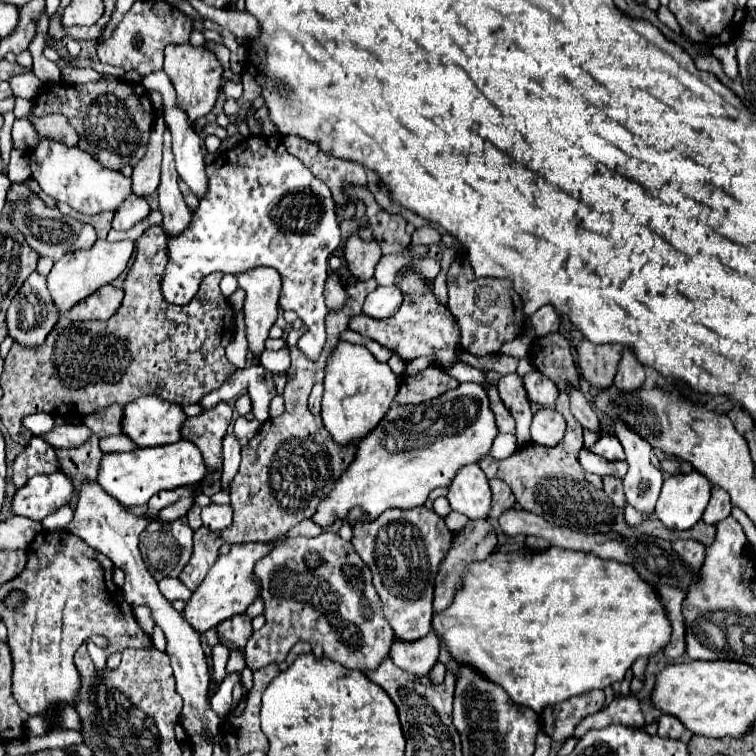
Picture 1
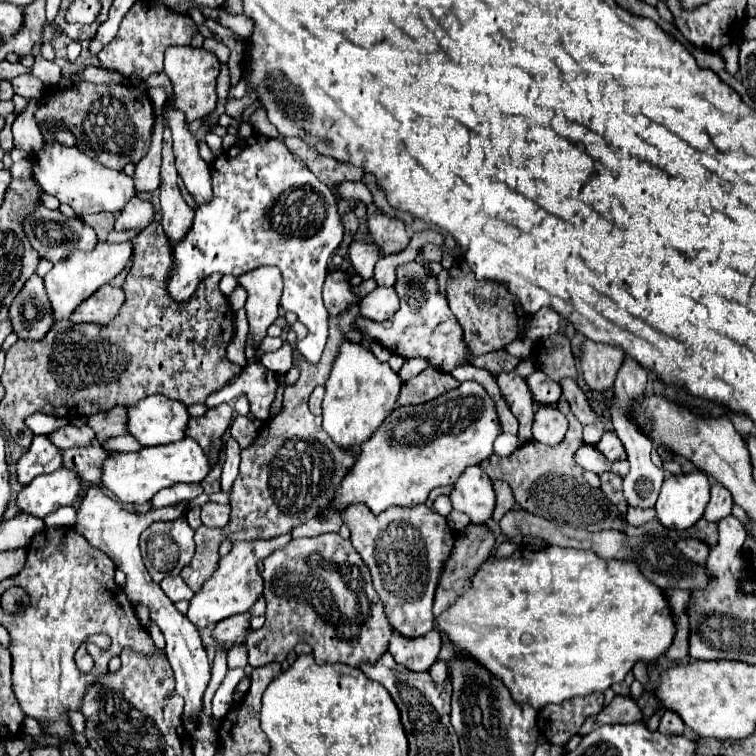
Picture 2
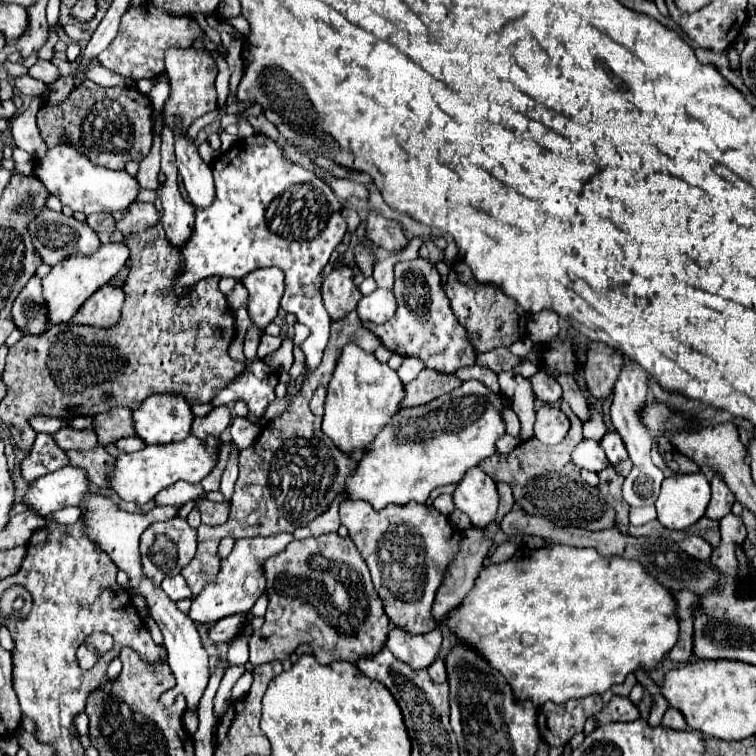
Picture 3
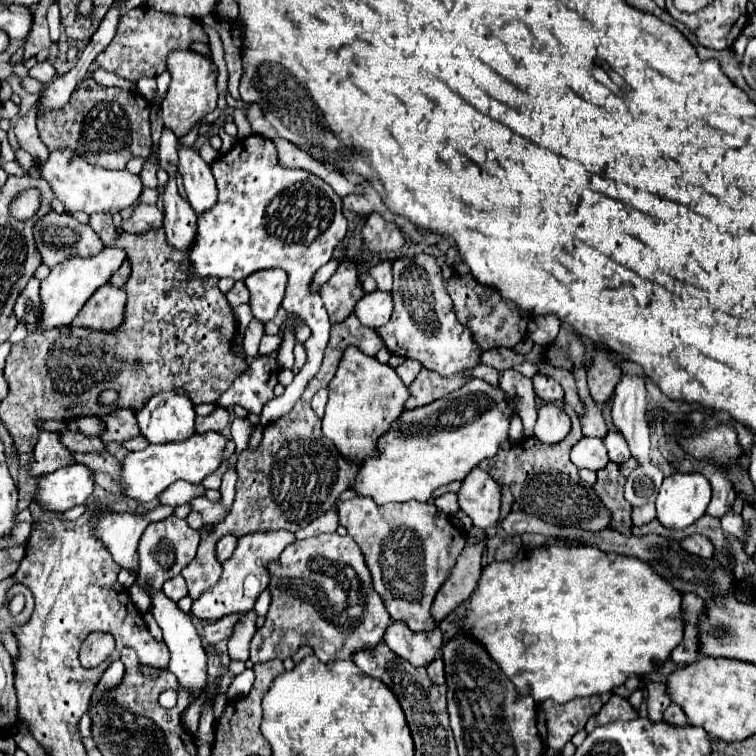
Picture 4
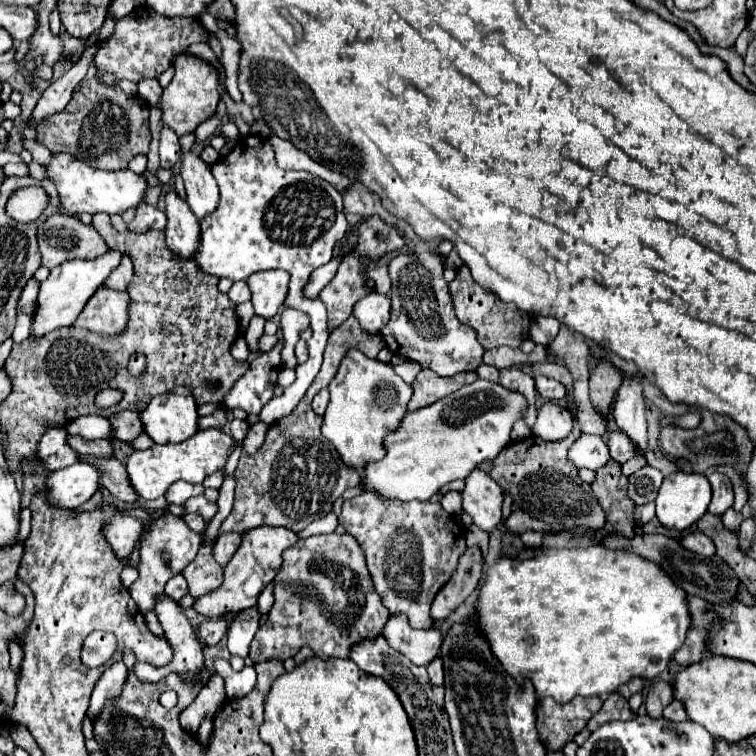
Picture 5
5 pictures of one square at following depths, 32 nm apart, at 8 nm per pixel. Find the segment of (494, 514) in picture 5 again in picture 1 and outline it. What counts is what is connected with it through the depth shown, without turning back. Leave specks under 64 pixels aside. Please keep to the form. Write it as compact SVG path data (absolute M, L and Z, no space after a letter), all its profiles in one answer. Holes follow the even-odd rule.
M466 464L458 470L448 486L448 502L454 512L468 518L486 518L490 510L490 486L480 466Z

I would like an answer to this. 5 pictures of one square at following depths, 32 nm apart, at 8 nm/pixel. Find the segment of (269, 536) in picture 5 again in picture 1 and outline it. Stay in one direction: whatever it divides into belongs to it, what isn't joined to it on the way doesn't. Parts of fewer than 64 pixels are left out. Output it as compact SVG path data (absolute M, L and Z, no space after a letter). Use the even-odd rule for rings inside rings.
M238 544L232 546L228 554L218 556L216 564L210 568L202 584L192 592L192 596L186 602L186 608L182 616L188 620L188 624L198 632L206 632L210 628L216 628L220 622L242 614L252 600L258 596L258 586L252 582L252 568L254 564L266 556L266 552L272 550L272 544Z

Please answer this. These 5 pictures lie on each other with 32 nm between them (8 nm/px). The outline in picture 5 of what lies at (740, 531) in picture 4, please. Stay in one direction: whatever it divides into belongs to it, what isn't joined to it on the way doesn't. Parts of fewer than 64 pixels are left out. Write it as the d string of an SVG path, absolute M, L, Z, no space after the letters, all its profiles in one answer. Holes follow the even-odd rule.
M732 508L730 510L726 510L726 514L722 516L722 524L724 524L724 528L728 530L728 532L740 532L740 524L742 524L742 514L740 512L734 512Z

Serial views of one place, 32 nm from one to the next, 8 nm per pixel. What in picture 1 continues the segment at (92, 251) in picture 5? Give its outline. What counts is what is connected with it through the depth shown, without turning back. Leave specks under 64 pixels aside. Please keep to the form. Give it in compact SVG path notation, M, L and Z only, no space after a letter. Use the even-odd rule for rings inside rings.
M30 194L28 198L20 198L12 204L10 220L24 234L24 238L32 250L36 250L40 256L50 256L52 260L58 260L60 256L68 254L68 250L90 248L96 242L96 232L94 232L92 224L84 224L76 218L64 216L58 208L46 206L44 200L34 194Z

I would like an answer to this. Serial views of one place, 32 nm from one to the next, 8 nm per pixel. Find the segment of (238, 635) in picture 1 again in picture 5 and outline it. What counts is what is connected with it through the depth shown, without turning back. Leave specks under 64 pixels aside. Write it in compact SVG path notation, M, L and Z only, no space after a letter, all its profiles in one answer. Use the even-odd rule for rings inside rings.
M236 616L232 618L220 618L220 620L204 620L202 626L200 626L200 634L202 634L202 640L208 644L208 646L214 646L218 644L226 634L228 634L228 628L232 624Z

